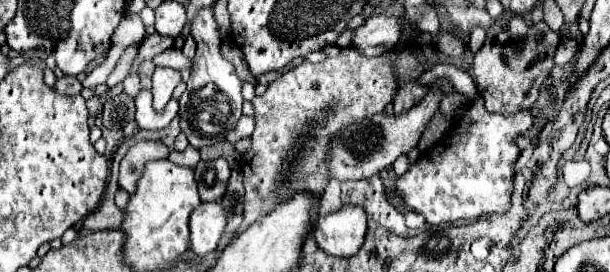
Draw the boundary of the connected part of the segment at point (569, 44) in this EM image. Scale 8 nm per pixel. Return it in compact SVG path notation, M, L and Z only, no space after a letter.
M570 34L562 36L562 40L560 40L560 44L558 44L558 50L556 50L556 56L554 56L554 62L556 62L558 66L570 62L570 60L574 58L576 50L578 50L578 38L574 38L574 36L570 36Z

